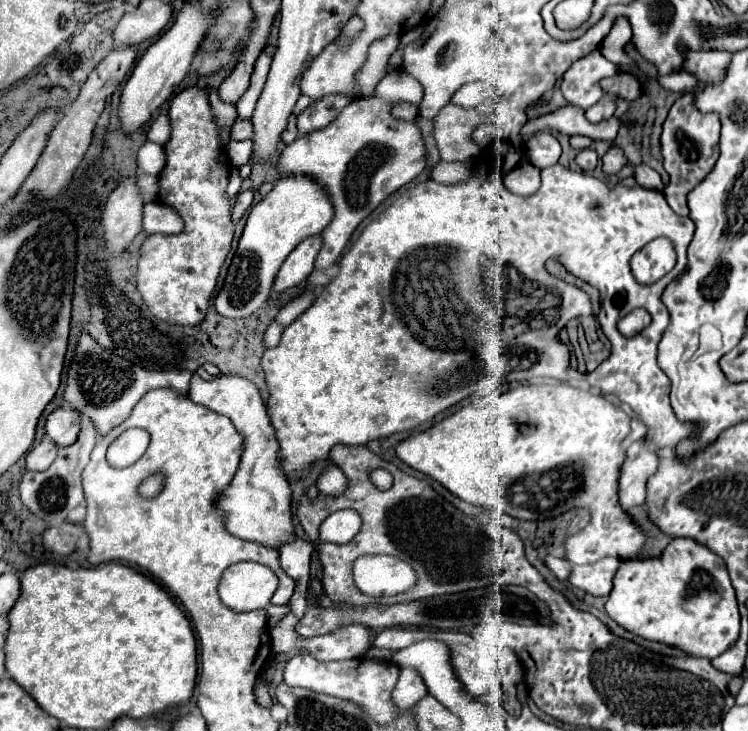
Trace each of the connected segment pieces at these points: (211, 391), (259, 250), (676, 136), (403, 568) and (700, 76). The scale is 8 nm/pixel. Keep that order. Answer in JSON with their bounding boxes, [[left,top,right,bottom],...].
[[188,373,296,551],[214,177,332,319],[662,93,720,203],[354,555,416,595],[682,49,732,85]]

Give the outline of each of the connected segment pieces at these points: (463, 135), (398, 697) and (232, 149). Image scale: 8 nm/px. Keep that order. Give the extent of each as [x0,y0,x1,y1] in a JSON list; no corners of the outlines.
[[434,103,484,161],[392,667,428,711],[226,141,252,167]]

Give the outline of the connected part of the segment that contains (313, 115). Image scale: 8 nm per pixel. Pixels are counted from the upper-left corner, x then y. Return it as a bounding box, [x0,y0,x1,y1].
[298,95,352,133]

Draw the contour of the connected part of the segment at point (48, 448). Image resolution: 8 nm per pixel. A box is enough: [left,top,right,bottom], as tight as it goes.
[26,439,58,471]

